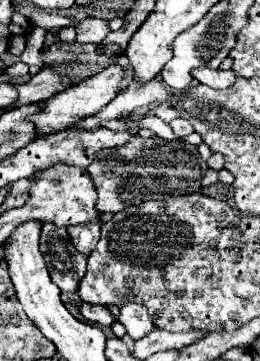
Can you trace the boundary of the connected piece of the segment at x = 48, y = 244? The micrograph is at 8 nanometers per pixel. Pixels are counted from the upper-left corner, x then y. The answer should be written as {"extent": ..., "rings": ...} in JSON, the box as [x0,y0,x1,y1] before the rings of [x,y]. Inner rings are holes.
{"extent":[40,223,86,293],"rings":[[[44,223],[40,251],[44,253],[44,261],[48,265],[52,281],[64,293],[76,293],[86,273],[86,255],[76,251],[66,233],[66,227]]]}

